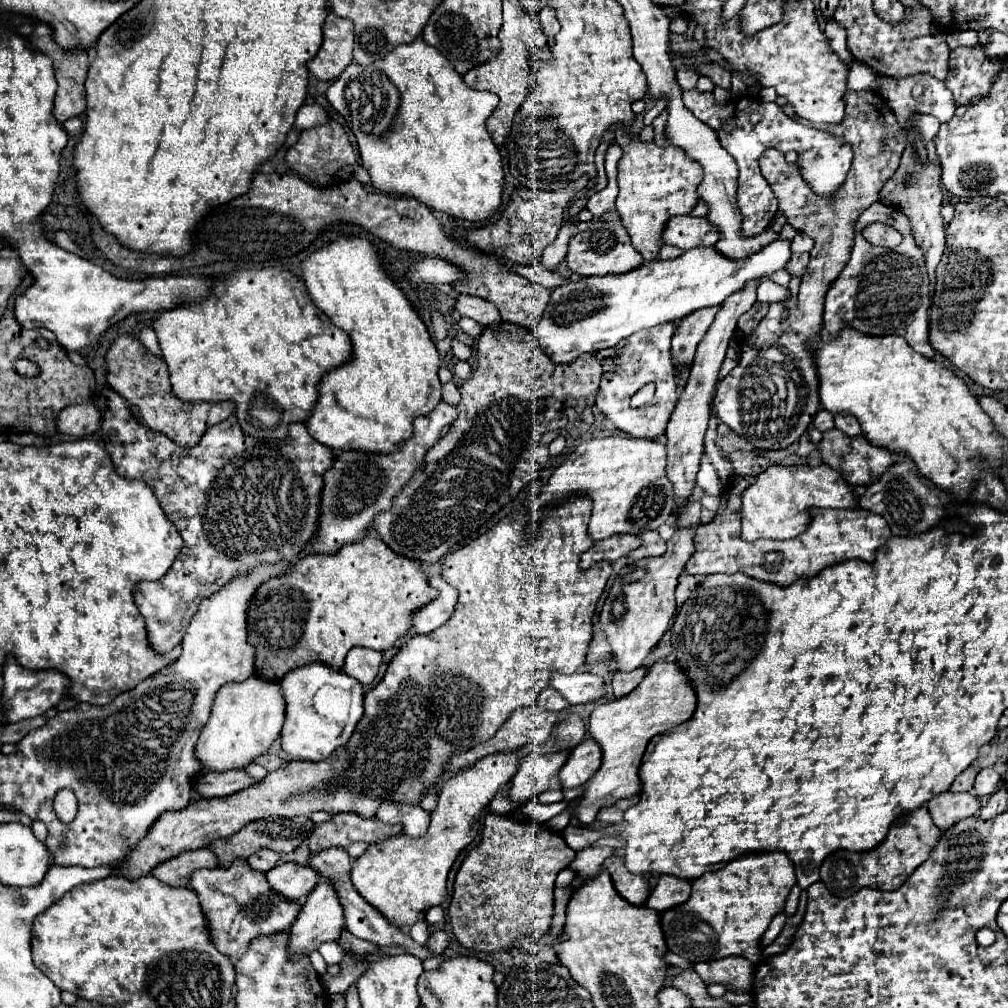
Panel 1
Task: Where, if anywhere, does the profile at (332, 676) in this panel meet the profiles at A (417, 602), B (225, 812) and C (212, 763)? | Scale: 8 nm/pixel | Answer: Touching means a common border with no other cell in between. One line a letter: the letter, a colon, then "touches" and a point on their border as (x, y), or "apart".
A: touches (311, 663)
B: touches (341, 745)
C: touches (284, 708)

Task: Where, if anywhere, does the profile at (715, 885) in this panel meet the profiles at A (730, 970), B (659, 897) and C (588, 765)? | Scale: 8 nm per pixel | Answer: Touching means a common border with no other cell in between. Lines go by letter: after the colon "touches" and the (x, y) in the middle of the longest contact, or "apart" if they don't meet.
A: touches (726, 957)
B: touches (682, 902)
C: apart

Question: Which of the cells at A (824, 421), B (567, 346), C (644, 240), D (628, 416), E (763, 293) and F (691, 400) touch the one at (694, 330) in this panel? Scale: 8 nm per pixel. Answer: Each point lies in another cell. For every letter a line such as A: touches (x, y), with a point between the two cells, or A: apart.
A: apart
B: touches (696, 310)
C: apart
D: touches (671, 345)
E: apart
F: touches (704, 335)

